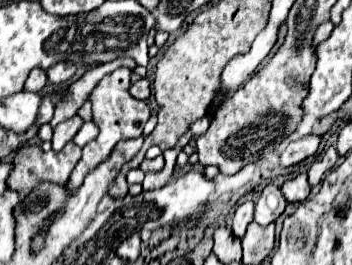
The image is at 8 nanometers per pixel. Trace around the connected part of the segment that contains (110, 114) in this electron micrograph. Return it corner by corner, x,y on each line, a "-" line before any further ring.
118,68
112,74
104,76
100,80
100,84
92,90
90,102
92,102
92,112
94,112
94,124
100,128
100,136
84,146
84,154
82,154
80,162
76,164
76,168
72,170
72,174
70,174
70,178
68,178
66,186
64,186
68,192
78,190
84,176
88,172
92,172
98,164
102,164
110,156
110,152
114,150
114,146
120,140
132,140
132,138
142,136
144,124
150,118
150,108
148,108
148,104
144,100
132,98
128,90
130,90
130,70
128,68

